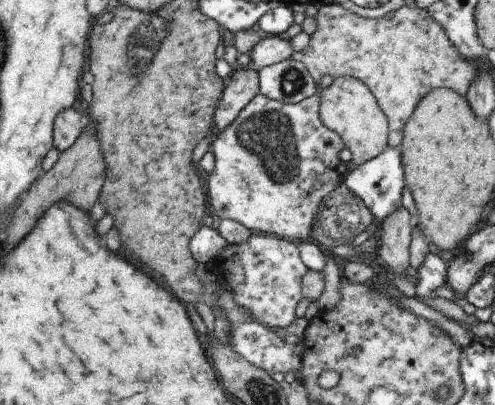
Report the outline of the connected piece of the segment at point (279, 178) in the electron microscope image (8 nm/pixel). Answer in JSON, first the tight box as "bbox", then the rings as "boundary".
{"bbox":[206,93,348,241],"boundary":[[[258,93],[244,106],[244,109],[238,113],[234,121],[223,127],[216,135],[216,138],[210,141],[208,149],[213,155],[213,168],[207,173],[208,179],[206,179],[206,195],[208,195],[210,207],[216,212],[218,219],[230,218],[238,221],[242,227],[246,227],[252,233],[274,234],[279,238],[292,241],[310,241],[311,226],[313,225],[315,214],[318,212],[318,205],[332,189],[343,181],[348,173],[344,162],[338,158],[338,151],[342,148],[343,141],[340,136],[319,120],[319,99],[316,93],[295,104],[281,104]]]}

